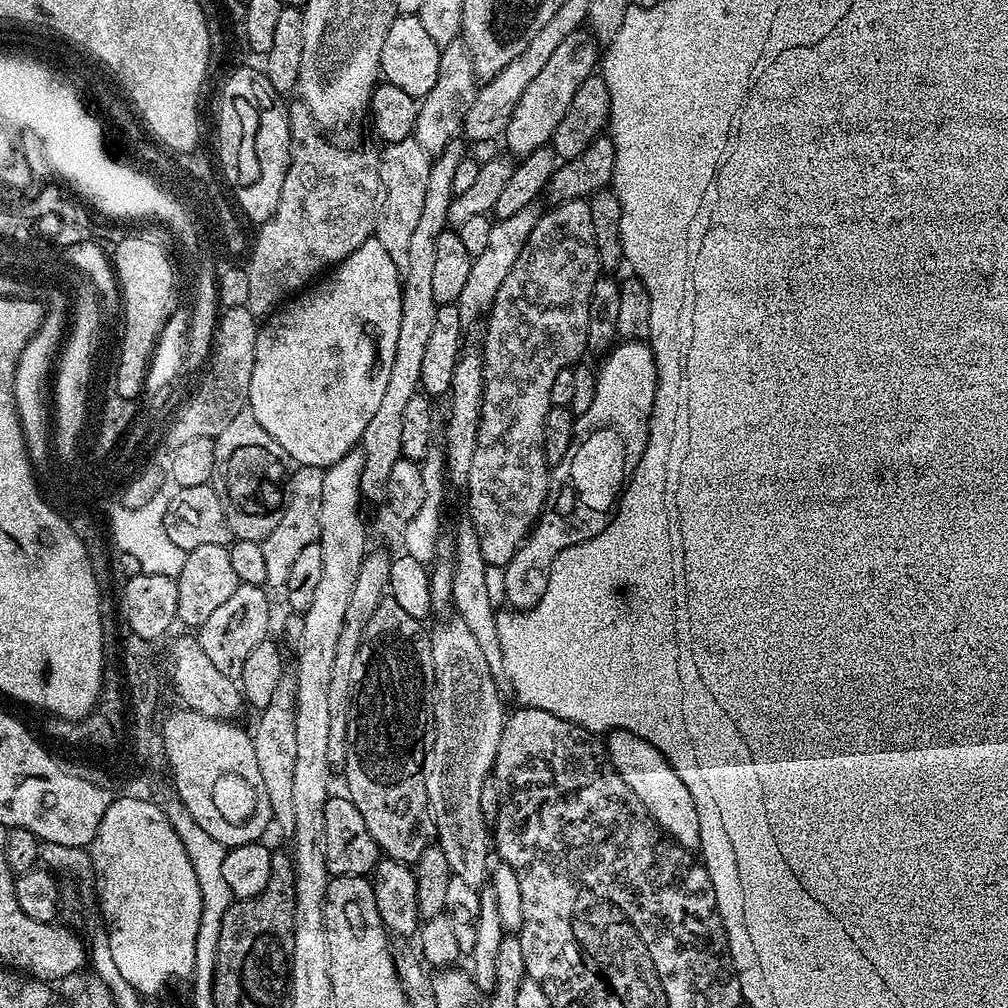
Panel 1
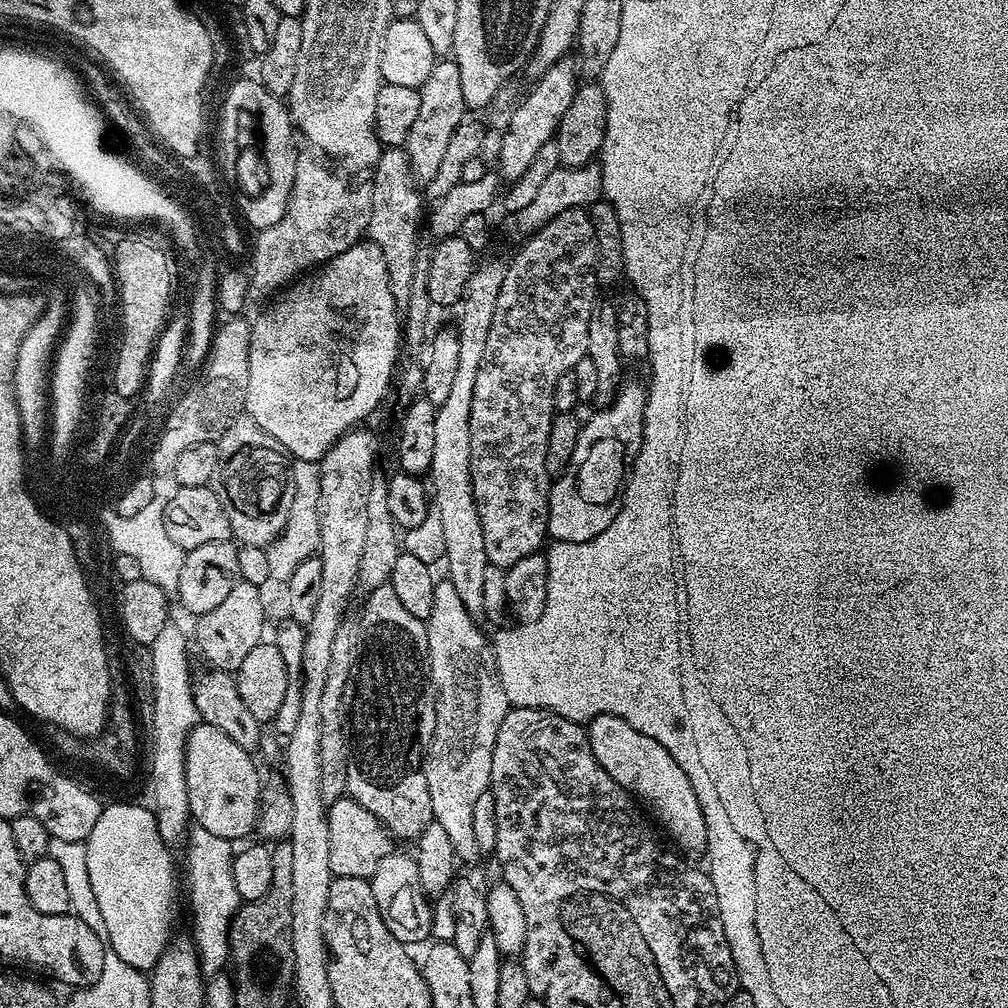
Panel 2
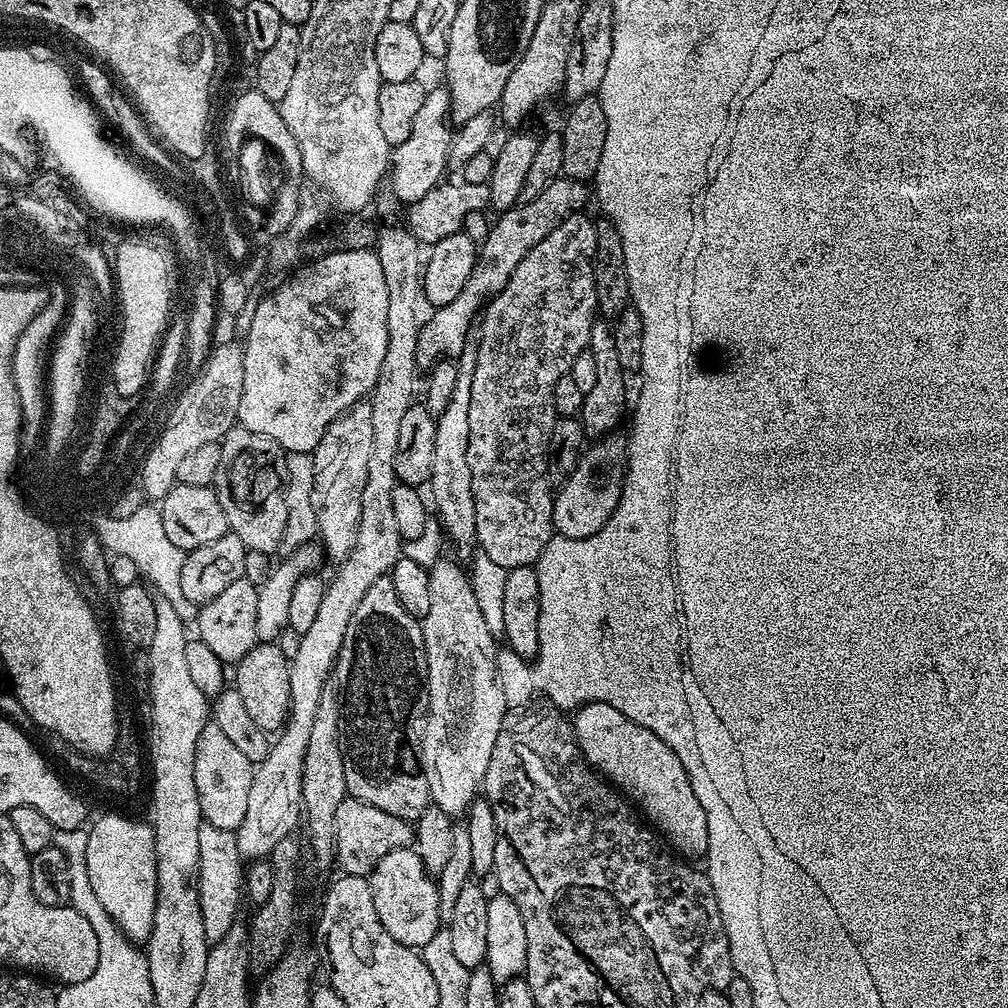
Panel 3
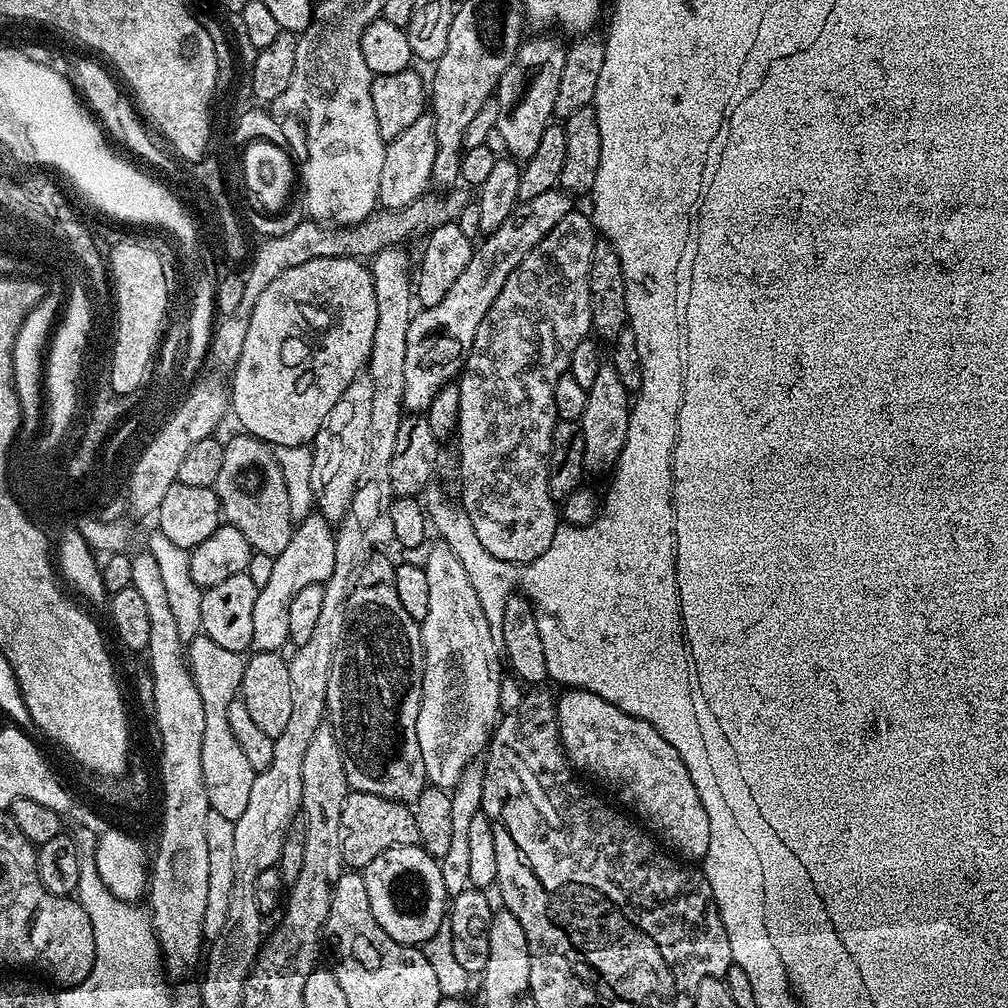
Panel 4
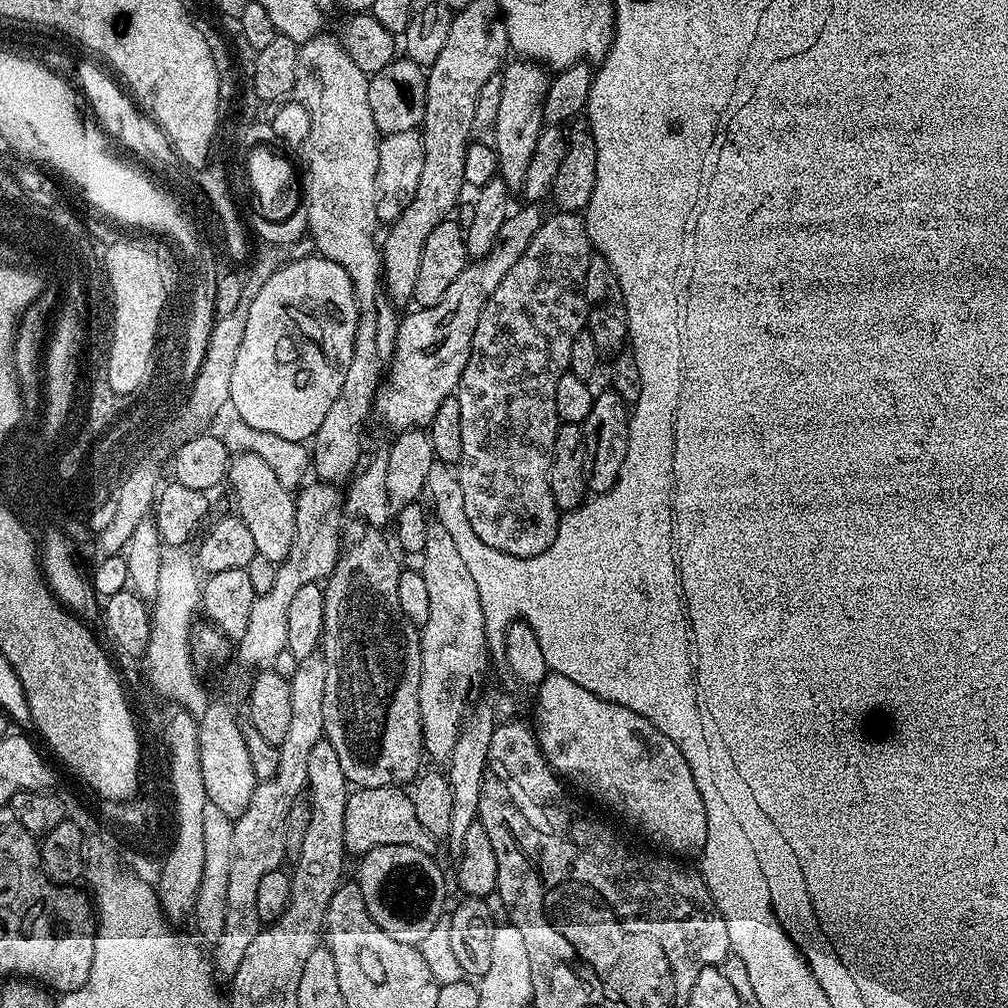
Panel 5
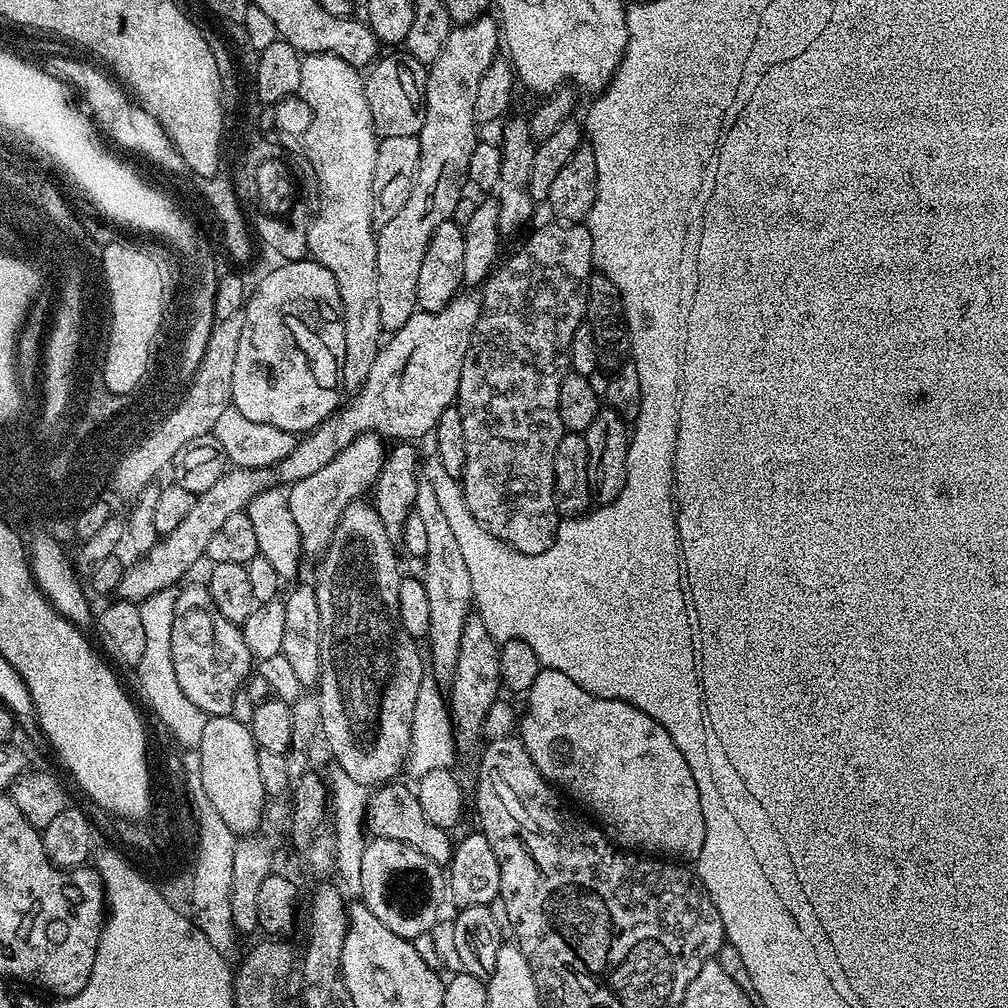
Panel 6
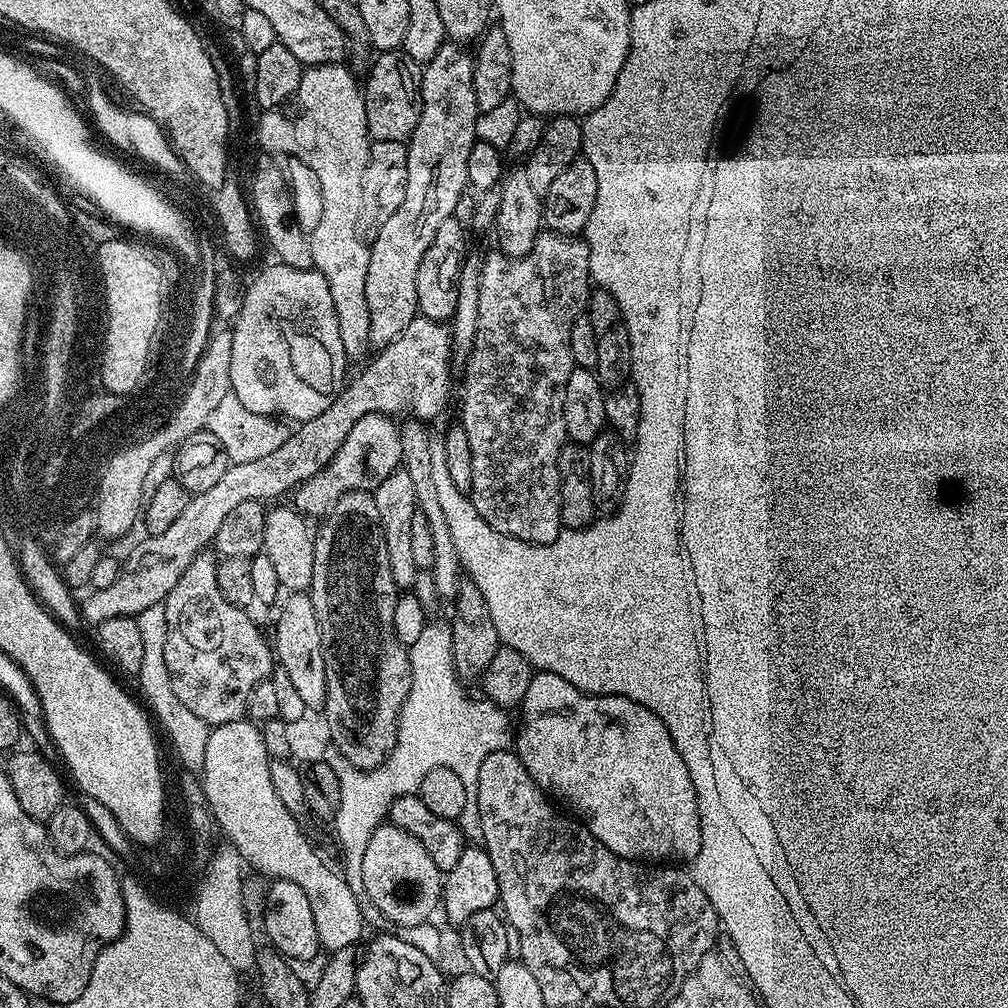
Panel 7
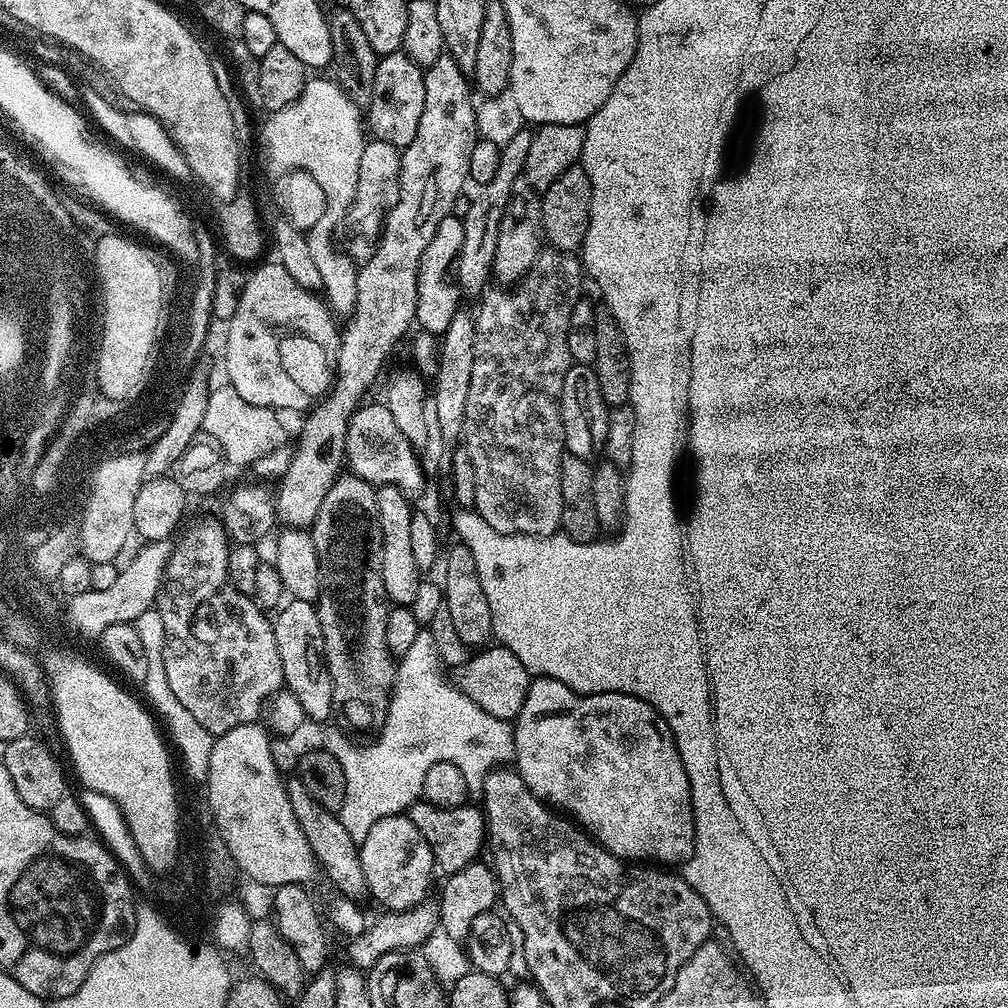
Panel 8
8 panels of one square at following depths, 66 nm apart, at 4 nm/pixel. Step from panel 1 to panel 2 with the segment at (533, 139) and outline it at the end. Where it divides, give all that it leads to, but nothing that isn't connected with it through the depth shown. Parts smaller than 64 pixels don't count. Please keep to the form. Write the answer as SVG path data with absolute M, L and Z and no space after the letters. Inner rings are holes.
M565 58L554 62L542 75L535 77L532 89L520 100L520 105L508 116L508 125L500 136L500 153L496 156L495 167L501 181L511 182L522 178L522 173L530 167L534 154L541 146L546 146L556 135L556 127L562 122L562 114L574 102L578 87L578 69L575 59Z

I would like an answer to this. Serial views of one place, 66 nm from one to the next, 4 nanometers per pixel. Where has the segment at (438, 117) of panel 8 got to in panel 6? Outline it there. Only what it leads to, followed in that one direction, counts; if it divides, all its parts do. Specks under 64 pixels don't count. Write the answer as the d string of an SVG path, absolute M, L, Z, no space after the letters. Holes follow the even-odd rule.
M485 14L479 16L474 22L469 24L461 24L453 27L452 33L446 38L446 46L442 46L442 54L438 54L438 58L428 68L428 81L426 82L426 94L424 95L424 109L426 110L426 118L422 122L422 130L418 137L420 141L420 157L418 158L418 170L416 177L412 183L412 187L407 189L404 205L385 222L379 225L376 232L376 289L378 290L378 318L380 319L381 329L387 330L389 333L396 332L402 326L406 326L406 322L410 317L418 311L416 307L416 291L418 290L418 270L422 270L422 258L426 258L426 246L430 242L430 238L434 234L434 230L438 230L438 226L442 226L444 220L452 219L454 208L458 205L460 196L465 195L466 185L468 184L468 167L470 166L470 154L474 151L474 146L478 142L478 125L474 118L474 98L478 91L478 78L482 78L482 74L491 66L493 60L497 59L499 49L502 44L502 29L495 19L491 20L491 15Z

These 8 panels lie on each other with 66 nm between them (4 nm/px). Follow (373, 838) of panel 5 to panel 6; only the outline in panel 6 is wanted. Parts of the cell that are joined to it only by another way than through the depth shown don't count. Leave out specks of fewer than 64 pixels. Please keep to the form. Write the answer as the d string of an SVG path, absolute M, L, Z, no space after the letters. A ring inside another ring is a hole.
M401 782L381 784L369 795L363 823L367 831L375 838L394 838L394 842L406 842L406 846L414 846L430 862L446 866L452 860L454 840L449 829L434 826L426 814L422 814L422 806L418 806L418 798L411 787ZM376 792L376 793L375 793Z

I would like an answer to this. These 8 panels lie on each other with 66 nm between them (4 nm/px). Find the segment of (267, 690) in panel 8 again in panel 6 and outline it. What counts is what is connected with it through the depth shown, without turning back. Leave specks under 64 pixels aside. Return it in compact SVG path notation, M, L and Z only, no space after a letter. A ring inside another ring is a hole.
M203 583L183 588L179 589L176 597L171 638L178 686L182 686L182 694L186 694L186 698L190 698L190 702L194 702L194 706L198 706L208 717L229 715L244 679L251 672L253 675L252 651L244 637L243 627L221 614Z

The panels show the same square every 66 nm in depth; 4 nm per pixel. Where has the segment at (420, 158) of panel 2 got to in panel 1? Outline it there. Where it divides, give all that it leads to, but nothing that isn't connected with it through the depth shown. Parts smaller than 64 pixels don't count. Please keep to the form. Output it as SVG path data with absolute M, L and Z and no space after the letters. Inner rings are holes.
M457 42L440 49L440 65L438 78L434 86L430 86L430 94L426 94L419 101L420 109L416 119L414 139L428 151L428 155L436 157L451 140L461 135L464 127L464 110L466 95L475 93L478 81L472 75L472 55L468 47L462 42Z

